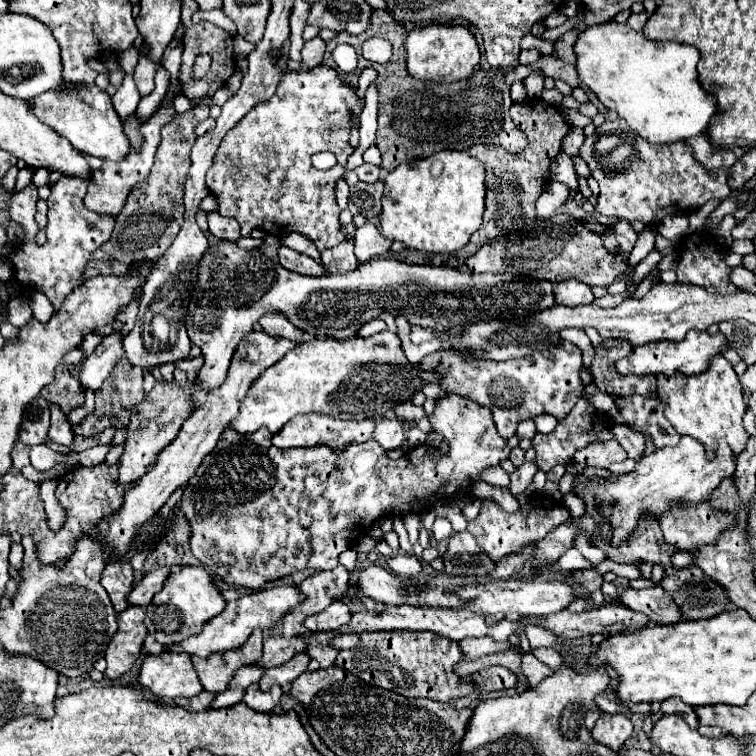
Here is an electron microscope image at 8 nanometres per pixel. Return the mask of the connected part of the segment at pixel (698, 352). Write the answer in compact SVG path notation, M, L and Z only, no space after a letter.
M691 330L691 332L687 332L683 342L665 342L663 340L663 342L651 342L651 344L639 346L633 350L631 356L617 360L615 366L621 374L667 374L667 376L673 376L677 372L683 372L683 374L691 376L691 374L703 372L711 364L711 358L721 354L725 348L729 348L729 344L721 332L711 336L707 332Z

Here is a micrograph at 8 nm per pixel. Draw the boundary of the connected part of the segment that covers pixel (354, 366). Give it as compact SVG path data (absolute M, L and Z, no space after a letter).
M389 330L369 338L313 338L297 346L297 350L287 352L279 362L267 368L255 384L251 384L247 396L241 400L239 416L229 424L229 428L239 434L247 434L267 426L275 434L291 418L311 412L343 420L363 420L375 416L393 418L395 404L409 400L423 384L437 382L435 378L435 374L429 376L429 372L421 372L407 362L399 336Z

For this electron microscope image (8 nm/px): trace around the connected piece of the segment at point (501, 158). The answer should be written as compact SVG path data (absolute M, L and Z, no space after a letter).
M541 98L513 104L511 118L529 138L529 146L521 154L507 154L505 148L493 144L477 144L469 148L469 154L481 160L487 168L487 210L481 228L471 236L471 242L477 244L525 228L537 218L535 202L549 182L549 164L561 152L563 138L571 130L571 126L563 118L561 108L547 104Z

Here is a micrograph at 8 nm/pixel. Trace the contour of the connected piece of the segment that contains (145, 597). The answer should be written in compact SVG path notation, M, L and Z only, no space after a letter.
M153 568L145 572L143 578L135 582L133 590L127 594L127 602L135 606L149 606L151 598L161 590L167 576L169 576L169 568Z

